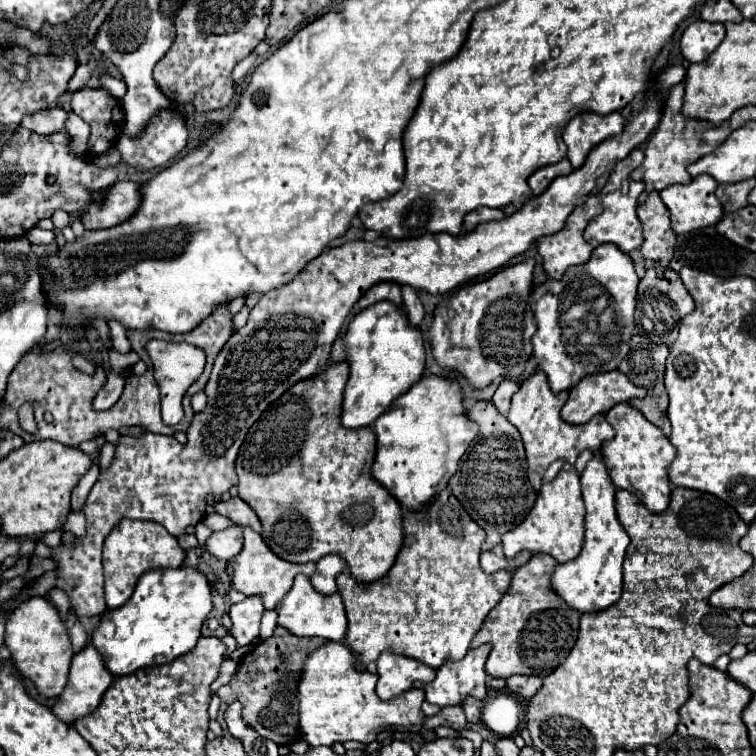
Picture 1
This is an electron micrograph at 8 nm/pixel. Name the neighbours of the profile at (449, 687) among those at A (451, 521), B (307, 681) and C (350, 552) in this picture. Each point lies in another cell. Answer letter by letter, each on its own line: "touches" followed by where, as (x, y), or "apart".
A: touches (454, 659)
B: touches (422, 691)
C: apart

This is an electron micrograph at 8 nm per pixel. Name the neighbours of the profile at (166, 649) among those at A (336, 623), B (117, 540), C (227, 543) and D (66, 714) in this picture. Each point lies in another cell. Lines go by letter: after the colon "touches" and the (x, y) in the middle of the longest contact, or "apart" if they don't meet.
A: apart
B: touches (137, 581)
C: apart
D: touches (103, 657)

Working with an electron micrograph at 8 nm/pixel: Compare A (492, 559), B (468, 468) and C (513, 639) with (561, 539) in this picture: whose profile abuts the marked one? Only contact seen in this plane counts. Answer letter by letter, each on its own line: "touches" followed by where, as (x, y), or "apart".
A: touches (516, 554)
B: touches (521, 521)
C: touches (547, 554)

